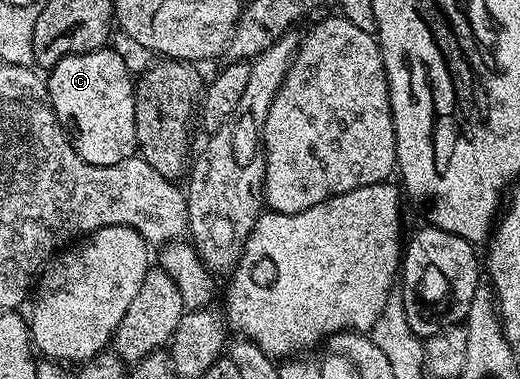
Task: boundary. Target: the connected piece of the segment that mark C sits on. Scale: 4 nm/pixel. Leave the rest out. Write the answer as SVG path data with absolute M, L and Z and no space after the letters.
M104 46L95 52L82 52L61 58L49 69L46 77L47 93L59 124L67 131L71 145L87 164L93 166L113 166L136 155L135 143L135 80L133 73L125 66L120 54L110 46Z

